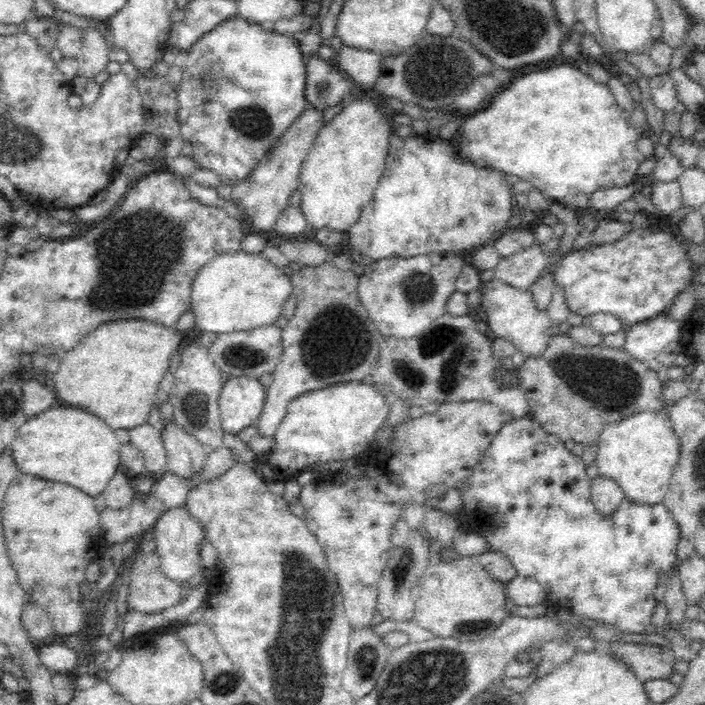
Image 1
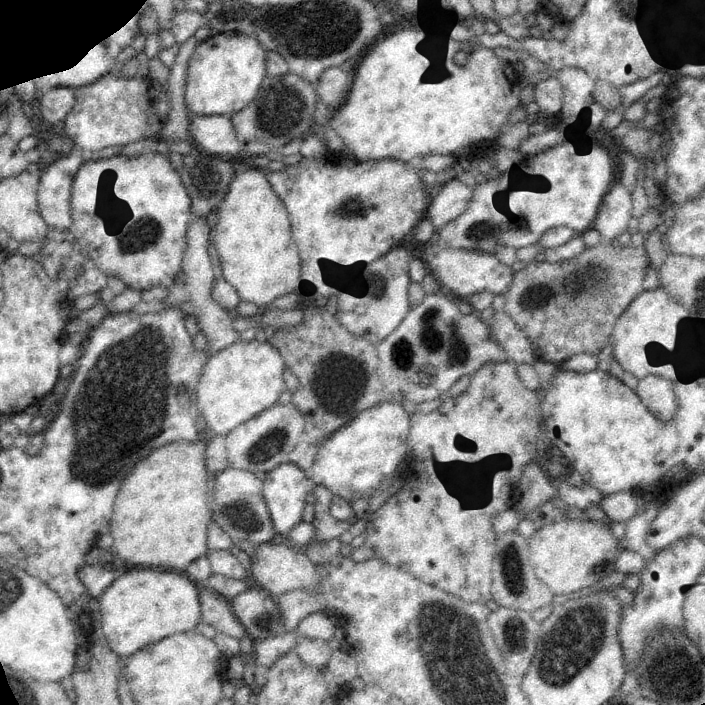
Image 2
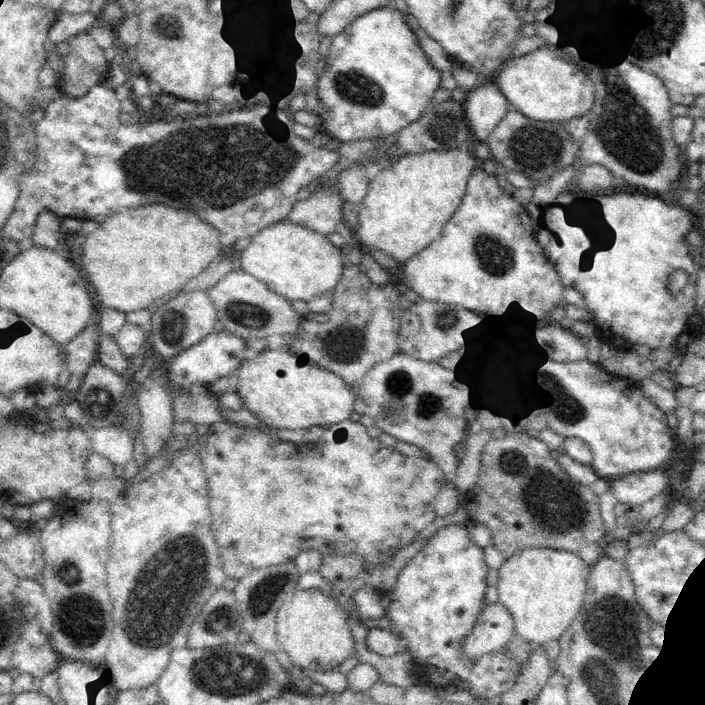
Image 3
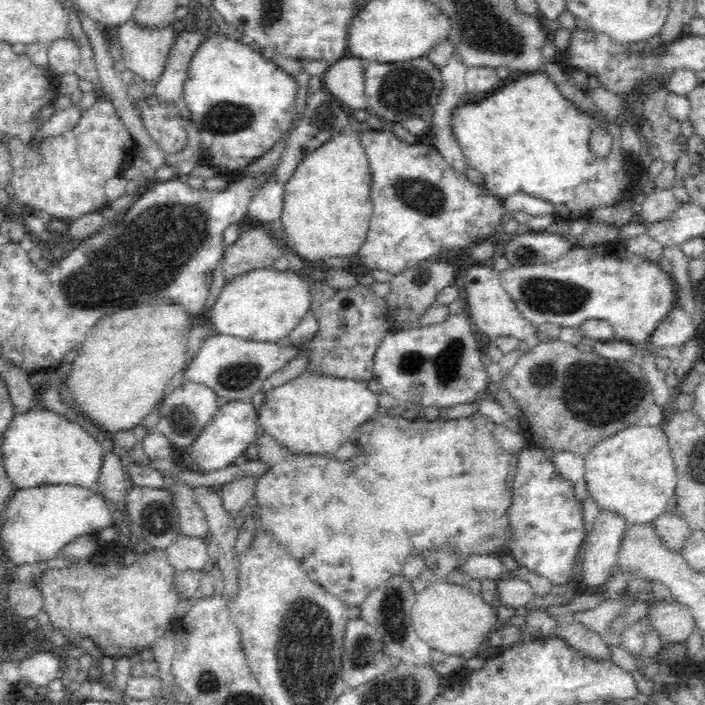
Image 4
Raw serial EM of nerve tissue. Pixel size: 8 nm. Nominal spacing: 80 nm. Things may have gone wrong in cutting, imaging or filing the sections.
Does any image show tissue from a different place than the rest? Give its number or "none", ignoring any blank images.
none

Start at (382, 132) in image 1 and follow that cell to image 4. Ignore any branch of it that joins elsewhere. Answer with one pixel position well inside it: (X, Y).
(327, 211)

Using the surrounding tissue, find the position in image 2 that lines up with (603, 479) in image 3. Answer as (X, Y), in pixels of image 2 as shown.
(593, 232)

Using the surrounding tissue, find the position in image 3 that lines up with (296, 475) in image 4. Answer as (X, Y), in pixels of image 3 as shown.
(244, 432)

